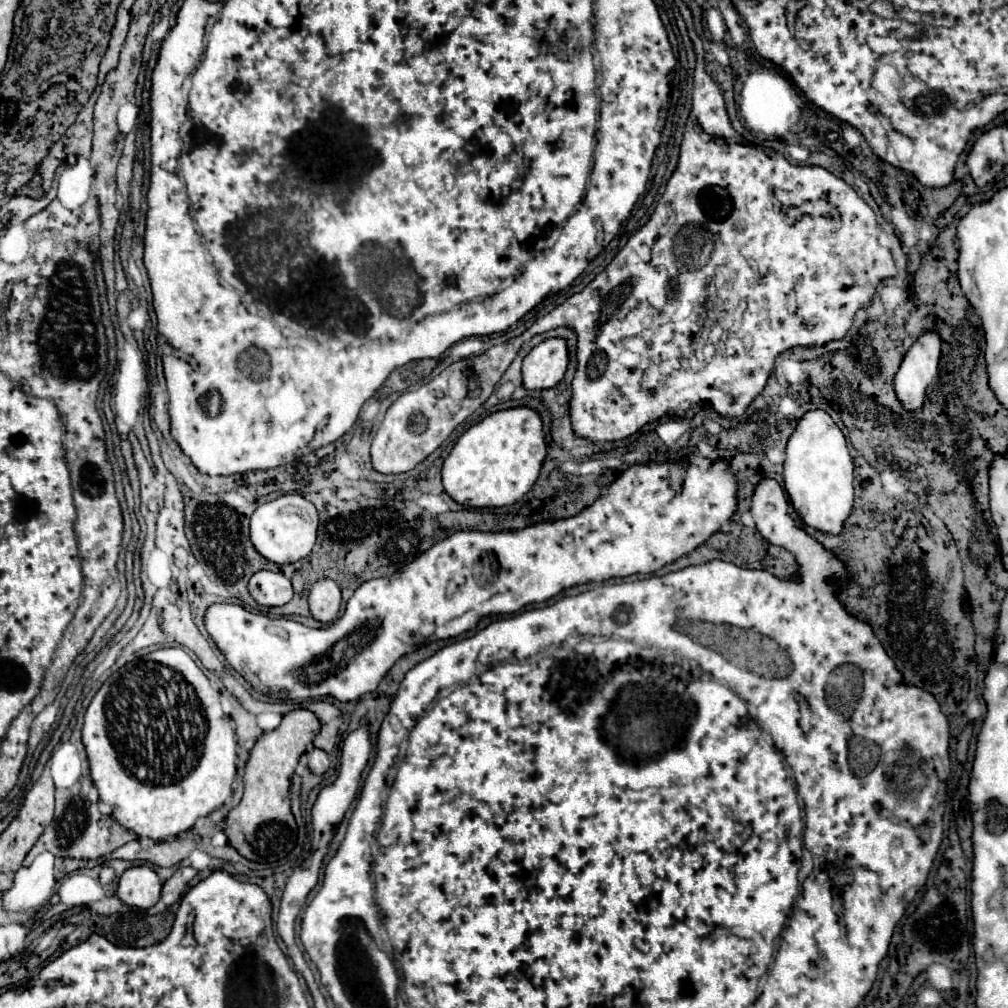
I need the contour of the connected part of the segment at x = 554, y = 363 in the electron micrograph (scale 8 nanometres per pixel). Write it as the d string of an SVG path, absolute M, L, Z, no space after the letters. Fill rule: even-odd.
M551 338L537 344L523 358L523 386L527 390L547 390L553 388L565 374L569 364L567 344L561 338Z

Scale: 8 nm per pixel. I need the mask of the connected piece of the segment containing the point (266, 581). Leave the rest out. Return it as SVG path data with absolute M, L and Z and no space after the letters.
M261 570L251 576L249 594L261 606L283 606L293 598L293 588L281 572Z

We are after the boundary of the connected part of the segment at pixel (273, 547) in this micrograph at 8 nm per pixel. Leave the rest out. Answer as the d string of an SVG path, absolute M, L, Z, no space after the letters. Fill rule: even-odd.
M285 494L285 496L279 496L277 500L271 500L259 506L253 512L251 542L263 558L283 566L283 564L291 564L305 558L313 550L317 526L319 526L317 508L299 494Z

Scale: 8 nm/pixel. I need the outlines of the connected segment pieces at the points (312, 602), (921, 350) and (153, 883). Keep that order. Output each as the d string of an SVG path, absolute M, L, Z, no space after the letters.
M323 578L317 580L309 592L309 608L311 616L323 624L333 622L339 614L341 606L341 588L335 580Z
M925 332L907 352L895 376L895 394L907 412L919 412L925 392L937 378L941 338L937 332Z
M149 866L127 868L119 876L117 898L133 908L151 908L161 896L161 880Z

